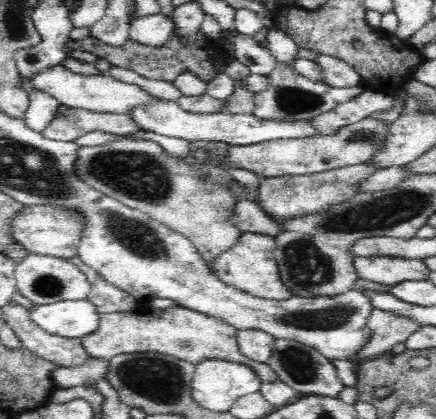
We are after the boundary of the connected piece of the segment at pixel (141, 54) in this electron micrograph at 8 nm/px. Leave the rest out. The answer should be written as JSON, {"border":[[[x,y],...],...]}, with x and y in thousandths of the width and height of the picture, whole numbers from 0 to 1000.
{"border":[[[399,76],[390,95],[374,112],[326,107],[326,103],[307,95],[296,95],[282,112],[257,112],[206,86],[188,98],[165,98],[161,93],[154,117],[161,122],[211,124],[225,138],[239,138],[266,160],[307,167],[312,174],[344,189],[372,189],[392,196],[422,167],[431,167],[445,172],[445,177],[475,198],[475,193],[482,193],[498,177],[498,160],[505,153],[514,153],[514,165],[518,165],[518,150],[523,148],[516,141],[521,134],[516,129],[518,119],[509,119],[507,103],[500,100],[498,107],[491,107],[491,103],[477,100],[463,79],[447,91],[440,105],[417,105],[413,91]]]}

